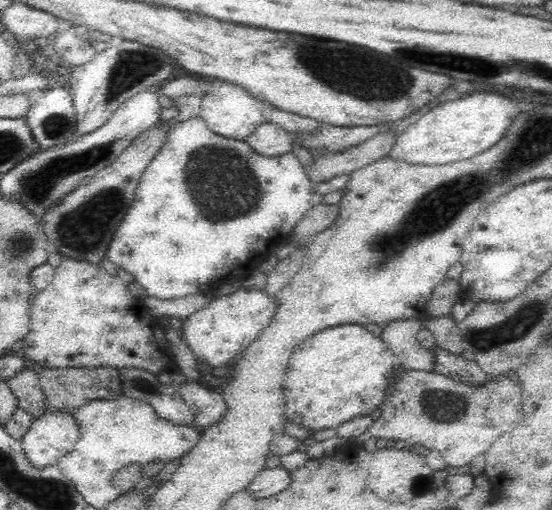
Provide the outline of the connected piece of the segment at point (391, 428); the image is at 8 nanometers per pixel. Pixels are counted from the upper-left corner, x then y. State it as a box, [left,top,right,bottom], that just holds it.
[353,370,524,469]

